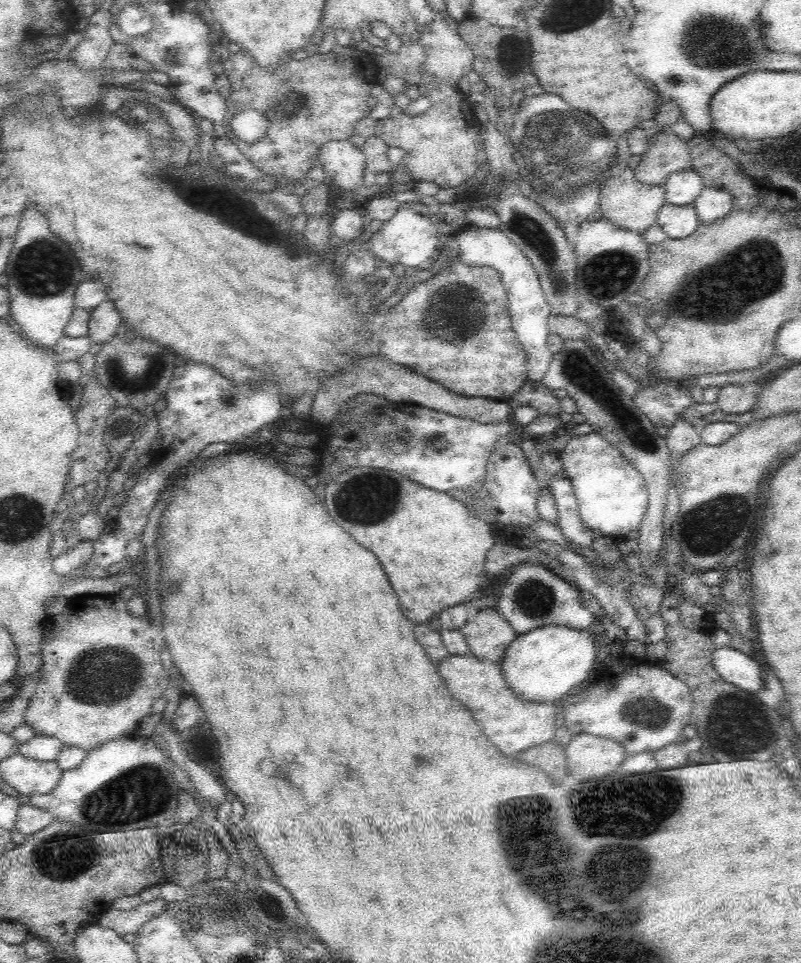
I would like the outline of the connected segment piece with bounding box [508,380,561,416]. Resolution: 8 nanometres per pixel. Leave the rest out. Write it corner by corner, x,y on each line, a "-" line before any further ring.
527,380
524,386
508,401
511,408
534,406
539,414
557,416
561,412
560,400
552,390
542,384
542,381
532,383

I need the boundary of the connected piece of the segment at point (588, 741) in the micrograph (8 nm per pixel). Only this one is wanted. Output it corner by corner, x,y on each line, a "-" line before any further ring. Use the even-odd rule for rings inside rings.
575,734
568,746
565,746
567,769
571,780
586,782
614,772
626,754
619,742
594,734

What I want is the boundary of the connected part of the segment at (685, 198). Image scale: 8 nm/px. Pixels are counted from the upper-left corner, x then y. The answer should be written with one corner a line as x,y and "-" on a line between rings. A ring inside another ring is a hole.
694,169
673,172
663,184
668,204
692,205
703,191
703,178

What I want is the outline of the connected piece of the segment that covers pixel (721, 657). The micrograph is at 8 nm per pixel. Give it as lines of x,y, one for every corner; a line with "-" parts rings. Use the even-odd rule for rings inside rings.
731,646
717,648
711,657
714,670
726,682
750,692
757,693
762,688
762,667
740,649

